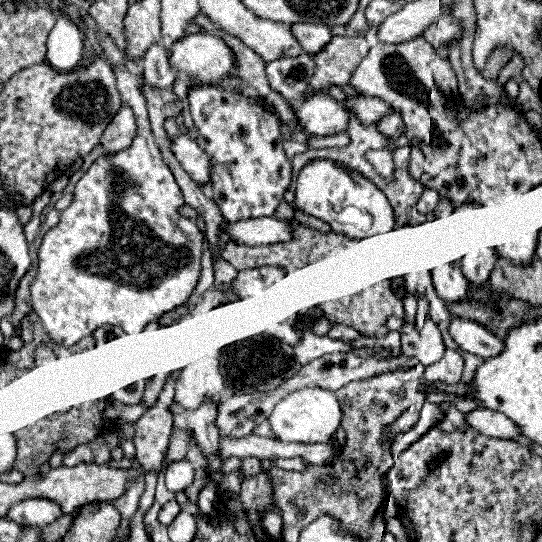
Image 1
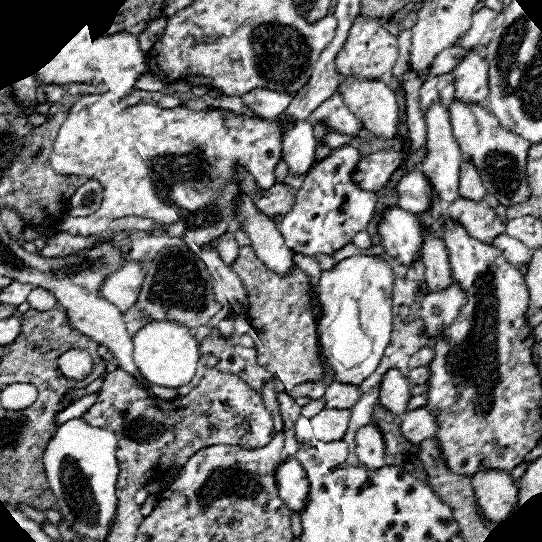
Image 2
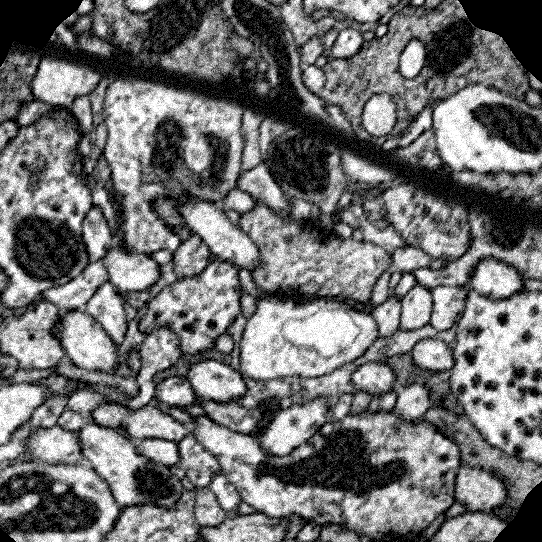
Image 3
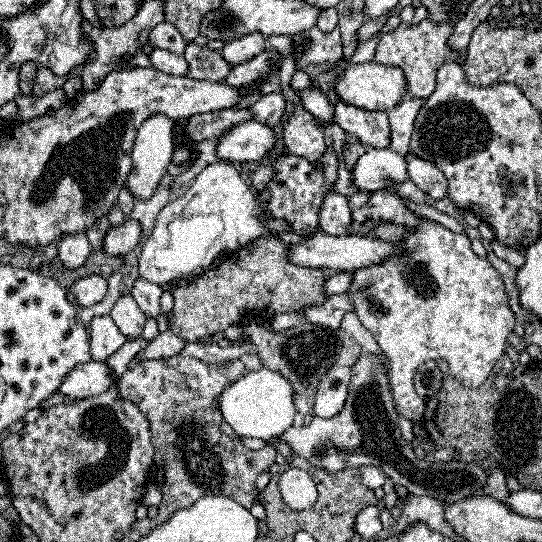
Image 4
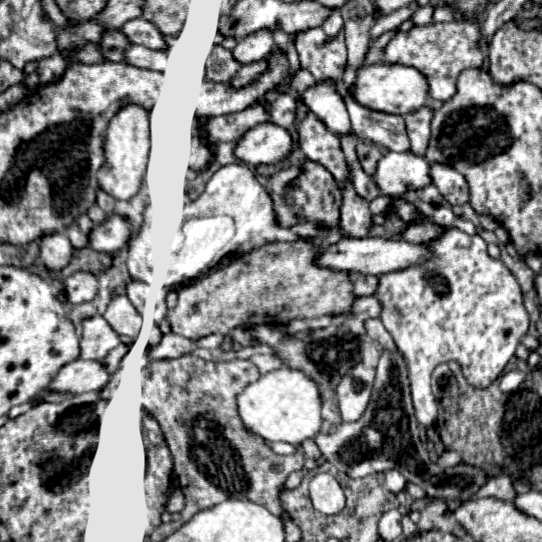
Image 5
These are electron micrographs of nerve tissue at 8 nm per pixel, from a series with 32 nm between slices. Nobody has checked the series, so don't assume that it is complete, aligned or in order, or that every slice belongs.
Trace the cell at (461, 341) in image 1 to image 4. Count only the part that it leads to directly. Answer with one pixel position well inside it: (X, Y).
(91, 291)

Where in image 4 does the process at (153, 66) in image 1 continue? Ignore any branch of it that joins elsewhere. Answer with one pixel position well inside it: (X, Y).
(372, 128)

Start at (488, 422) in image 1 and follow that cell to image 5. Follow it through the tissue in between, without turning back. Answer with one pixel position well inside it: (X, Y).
(80, 377)

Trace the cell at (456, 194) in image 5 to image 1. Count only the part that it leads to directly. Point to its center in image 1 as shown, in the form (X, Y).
(119, 134)

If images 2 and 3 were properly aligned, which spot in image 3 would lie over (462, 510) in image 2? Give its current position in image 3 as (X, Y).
(493, 456)

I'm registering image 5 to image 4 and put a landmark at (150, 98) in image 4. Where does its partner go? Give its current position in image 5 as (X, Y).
(122, 93)

